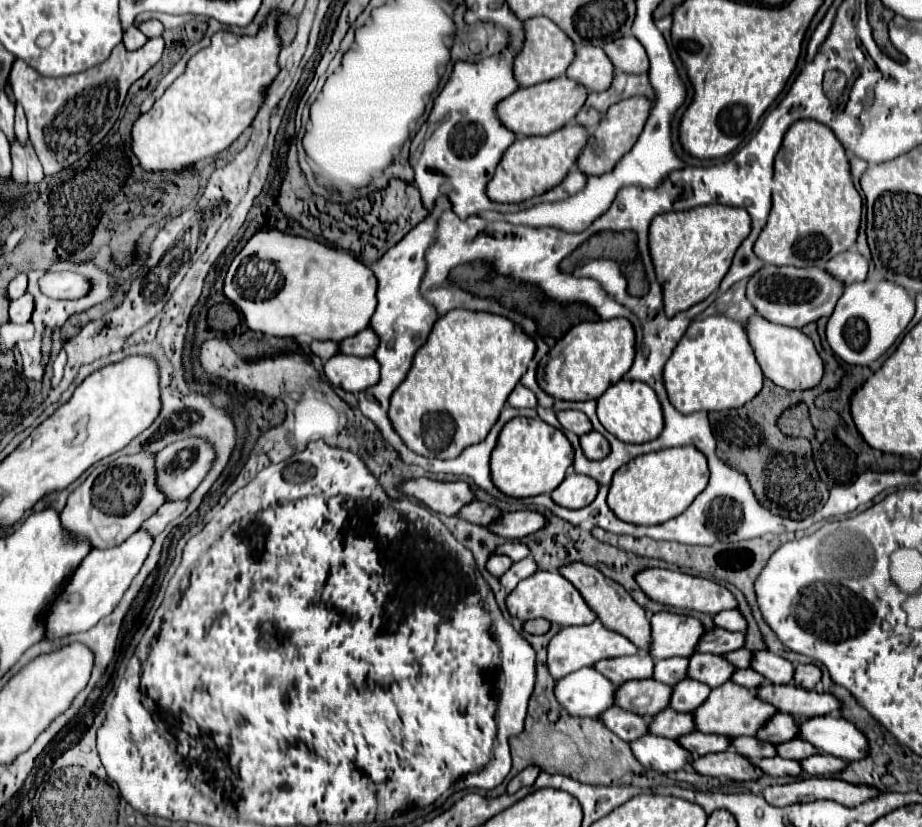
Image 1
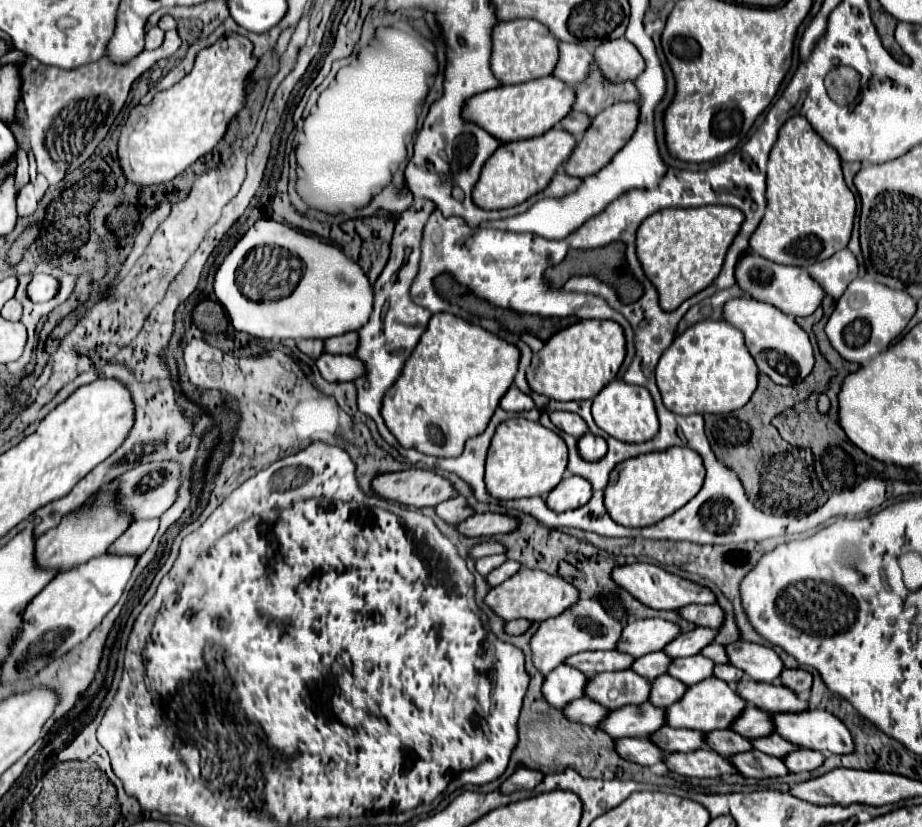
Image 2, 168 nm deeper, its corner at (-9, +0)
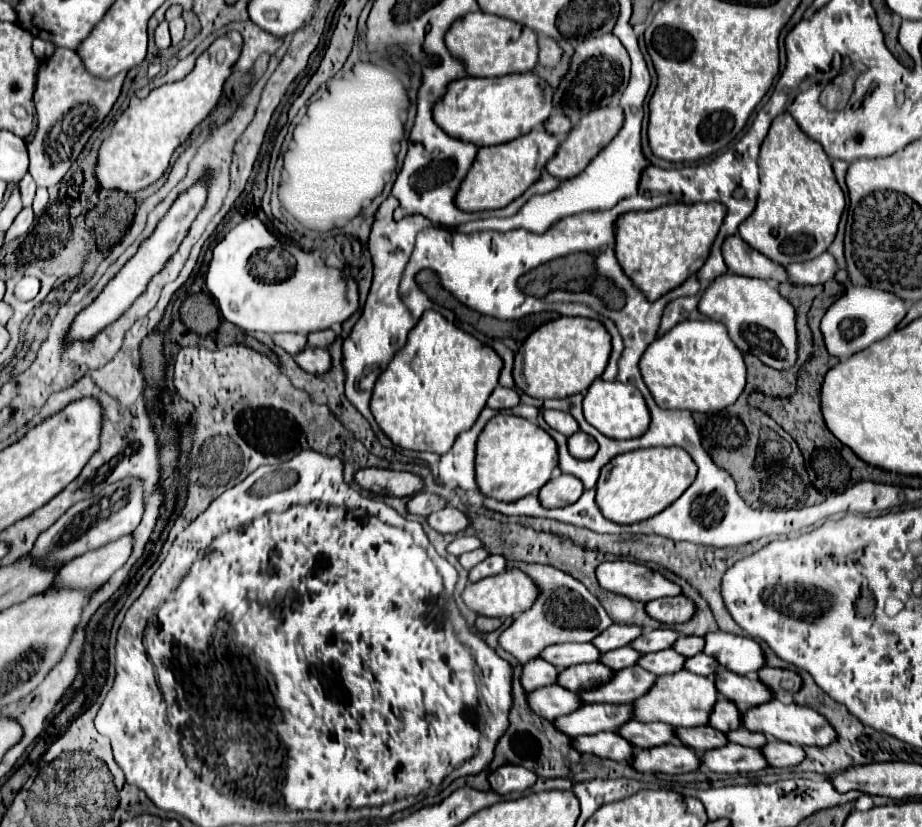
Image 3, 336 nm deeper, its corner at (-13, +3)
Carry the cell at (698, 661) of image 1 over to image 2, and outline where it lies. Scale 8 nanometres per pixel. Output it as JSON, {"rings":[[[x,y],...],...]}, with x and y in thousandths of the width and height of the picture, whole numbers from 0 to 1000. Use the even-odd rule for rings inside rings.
{"rings":[[[752,792],[741,797],[730,797],[726,807],[726,816],[741,823],[743,828],[749,828],[773,819],[773,809],[775,809],[775,802],[771,802],[771,797],[762,792]]]}

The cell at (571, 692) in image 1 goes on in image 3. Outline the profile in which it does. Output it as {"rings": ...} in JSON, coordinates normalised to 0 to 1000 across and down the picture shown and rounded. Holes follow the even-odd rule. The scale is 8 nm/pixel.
{"rings":[[[587,796],[574,798],[572,803],[567,803],[567,813],[565,813],[565,827],[572,837],[587,832],[587,830],[595,830],[604,825],[604,815],[606,810],[600,803],[593,803]]]}

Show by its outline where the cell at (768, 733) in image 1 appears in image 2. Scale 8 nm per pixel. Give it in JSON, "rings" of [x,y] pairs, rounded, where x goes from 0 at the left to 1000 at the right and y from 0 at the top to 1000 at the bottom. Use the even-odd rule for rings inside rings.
{"rings":[[[812,852],[806,865],[795,874],[795,884],[810,894],[823,894],[828,889],[841,886],[841,874],[836,874],[836,862]]]}

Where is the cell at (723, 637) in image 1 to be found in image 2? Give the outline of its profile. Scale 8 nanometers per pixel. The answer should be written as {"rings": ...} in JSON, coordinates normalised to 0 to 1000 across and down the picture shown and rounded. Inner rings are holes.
{"rings":[[[756,758],[754,763],[747,763],[747,765],[736,768],[719,787],[723,792],[728,792],[728,794],[749,794],[749,792],[758,792],[762,782],[767,782],[767,780],[771,780],[775,775],[775,768],[778,768],[775,761]]]}

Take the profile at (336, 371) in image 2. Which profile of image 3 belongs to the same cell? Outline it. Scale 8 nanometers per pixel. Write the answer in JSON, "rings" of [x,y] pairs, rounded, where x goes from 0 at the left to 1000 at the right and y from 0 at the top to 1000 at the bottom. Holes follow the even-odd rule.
{"rings":[[[335,418],[329,426],[320,428],[318,433],[324,440],[324,445],[329,445],[331,450],[337,450],[337,452],[348,452],[359,445],[359,433],[352,421],[337,421]]]}

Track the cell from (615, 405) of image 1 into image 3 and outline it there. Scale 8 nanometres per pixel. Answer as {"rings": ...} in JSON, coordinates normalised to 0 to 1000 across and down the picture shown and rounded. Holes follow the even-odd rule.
{"rings":[[[648,457],[641,464],[641,469],[637,469],[637,474],[634,474],[632,503],[643,518],[648,518],[658,530],[667,530],[667,532],[691,530],[704,518],[704,510],[706,510],[700,484],[697,484],[697,479],[693,476],[691,469],[687,469],[684,464],[669,462],[669,459],[656,462],[652,457]]]}

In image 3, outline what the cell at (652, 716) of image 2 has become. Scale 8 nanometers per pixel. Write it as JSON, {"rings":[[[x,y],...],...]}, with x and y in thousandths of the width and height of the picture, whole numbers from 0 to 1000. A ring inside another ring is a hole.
{"rings":[[[634,851],[624,861],[600,871],[602,880],[613,890],[626,892],[630,888],[667,885],[674,875],[684,871],[684,851]]]}

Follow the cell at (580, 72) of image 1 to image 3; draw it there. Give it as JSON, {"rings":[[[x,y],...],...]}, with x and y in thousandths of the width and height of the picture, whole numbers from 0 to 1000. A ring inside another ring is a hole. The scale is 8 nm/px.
{"rings":[[[585,44],[585,77],[598,82],[606,75],[606,70],[608,70],[608,58],[604,56],[604,51],[600,46]]]}

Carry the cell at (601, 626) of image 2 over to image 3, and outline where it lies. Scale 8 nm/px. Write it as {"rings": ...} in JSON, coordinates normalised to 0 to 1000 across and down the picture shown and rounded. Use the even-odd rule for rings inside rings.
{"rings":[[[561,677],[550,680],[550,687],[563,687],[565,692],[572,692],[572,696],[576,696],[576,701],[580,701],[580,709],[587,713],[585,726],[580,726],[580,730],[572,740],[559,745],[554,757],[548,759],[539,771],[541,781],[548,788],[556,791],[563,800],[582,796],[585,788],[598,779],[639,776],[665,755],[650,726],[615,692],[608,692],[606,687],[600,687],[595,682],[572,682]]]}

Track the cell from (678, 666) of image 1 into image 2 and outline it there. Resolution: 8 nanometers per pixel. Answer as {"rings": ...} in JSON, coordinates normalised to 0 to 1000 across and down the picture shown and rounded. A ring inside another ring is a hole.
{"rings":[[[713,787],[706,792],[693,794],[684,809],[702,821],[713,821],[715,816],[723,816],[723,807],[728,807],[726,802],[730,802],[730,797],[726,792],[721,792],[719,787]]]}

